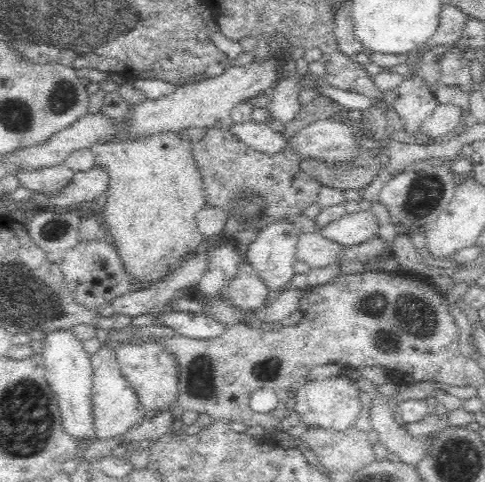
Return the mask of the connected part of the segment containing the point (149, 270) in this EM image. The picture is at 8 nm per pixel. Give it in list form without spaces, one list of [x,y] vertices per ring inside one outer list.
[[[174,131],[162,132],[152,136],[144,136],[144,138],[132,138],[132,140],[116,138],[116,140],[98,142],[98,144],[93,144],[89,149],[93,152],[96,166],[106,171],[109,177],[104,197],[99,202],[99,205],[102,207],[102,222],[104,222],[105,228],[110,232],[110,236],[114,240],[115,251],[118,253],[122,267],[131,280],[136,280],[136,282],[154,282],[158,278],[166,278],[166,274],[170,272],[172,266],[175,268],[189,254],[197,252],[205,245],[205,238],[199,233],[195,218],[198,212],[206,206],[207,200],[204,200],[205,191],[203,190],[202,180],[199,179],[201,176],[199,176],[199,170],[197,169],[197,164],[195,164],[194,157],[191,155],[190,139],[184,139],[182,136],[174,133]]]

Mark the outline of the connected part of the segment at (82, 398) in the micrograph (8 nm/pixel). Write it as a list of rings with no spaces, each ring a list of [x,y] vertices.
[[[72,330],[44,334],[41,342],[45,377],[54,391],[58,407],[62,412],[62,426],[78,445],[91,445],[96,437],[96,431],[94,431],[94,415],[92,415],[93,372],[89,354],[84,350],[83,342],[72,335]]]

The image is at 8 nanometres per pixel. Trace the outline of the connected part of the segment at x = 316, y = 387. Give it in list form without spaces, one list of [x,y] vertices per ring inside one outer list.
[[[329,376],[304,380],[296,392],[296,404],[293,411],[298,419],[308,427],[326,428],[338,432],[345,431],[355,425],[362,406],[359,399],[360,390],[355,381],[347,376]]]

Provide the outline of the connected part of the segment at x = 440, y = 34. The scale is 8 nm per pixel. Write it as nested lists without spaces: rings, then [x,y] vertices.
[[[444,6],[436,32],[426,42],[428,46],[450,47],[462,36],[469,16],[454,6]]]

